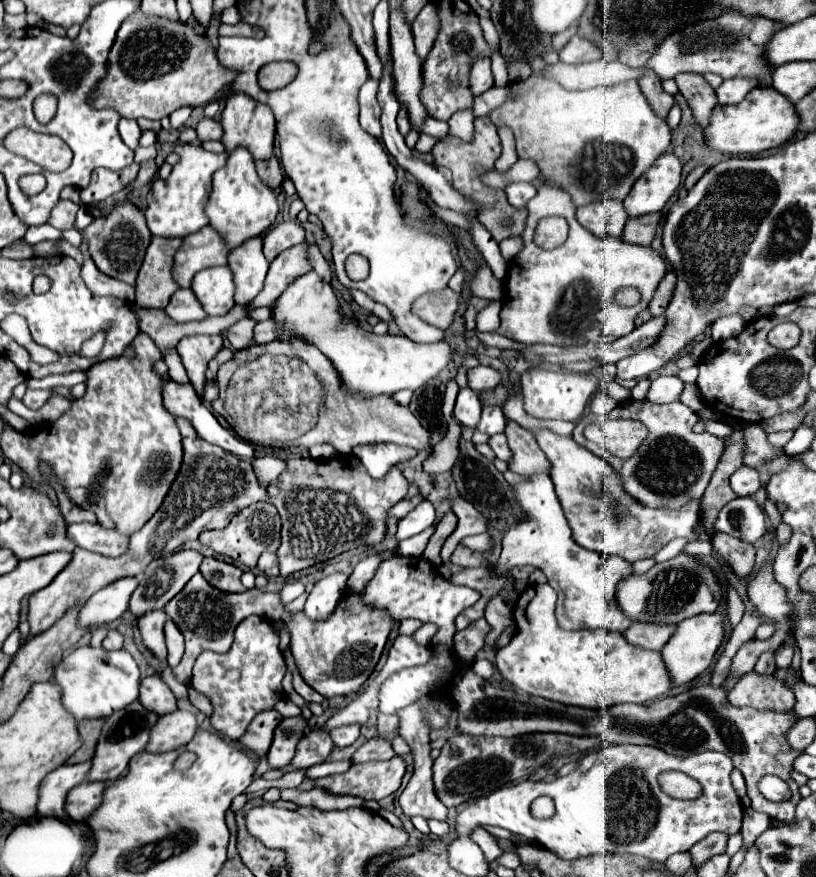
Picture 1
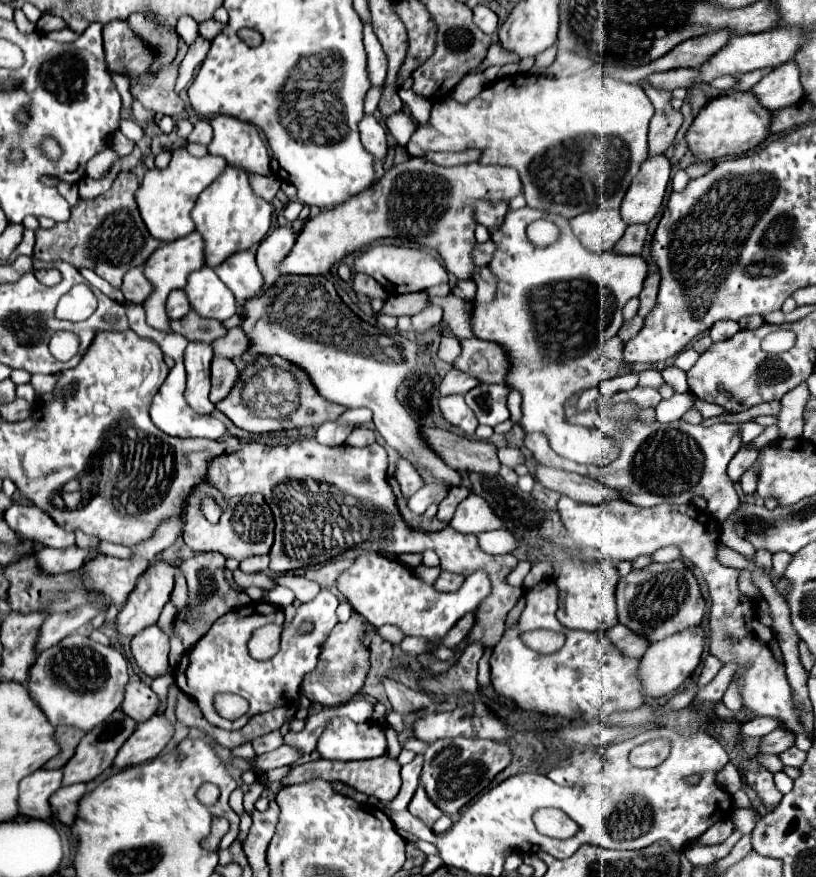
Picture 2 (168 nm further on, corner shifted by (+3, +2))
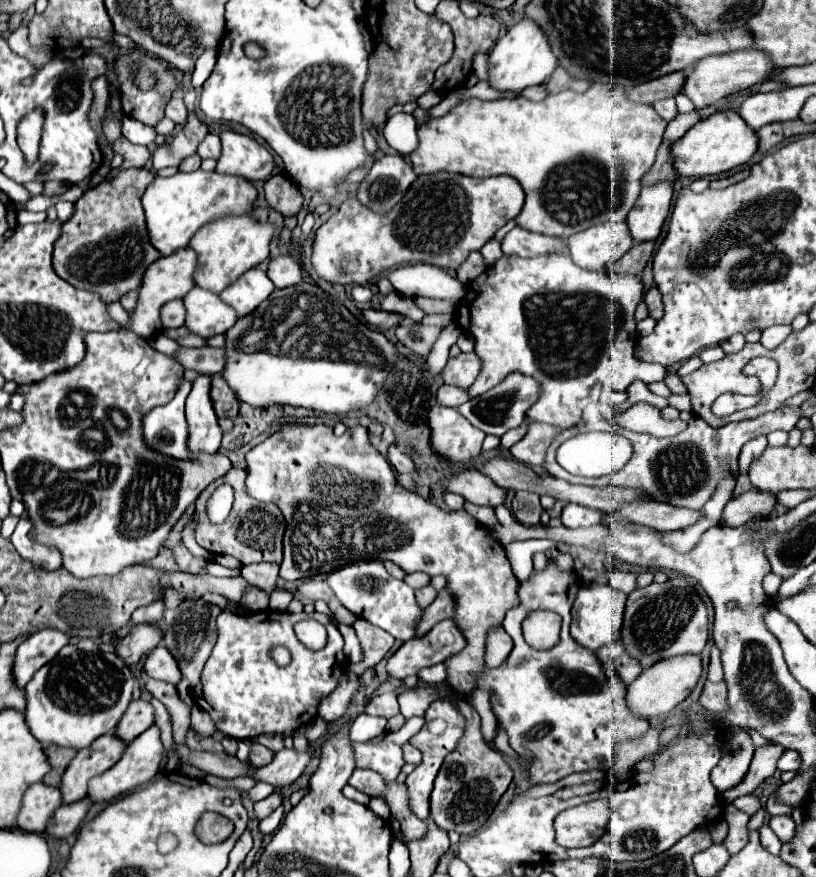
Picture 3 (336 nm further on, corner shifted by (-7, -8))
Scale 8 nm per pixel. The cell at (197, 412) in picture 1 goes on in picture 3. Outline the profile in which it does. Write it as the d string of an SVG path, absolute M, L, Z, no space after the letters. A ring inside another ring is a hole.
M183 382L169 404L157 406L143 416L143 438L151 450L177 460L187 458L185 398L189 392L191 392L191 384Z

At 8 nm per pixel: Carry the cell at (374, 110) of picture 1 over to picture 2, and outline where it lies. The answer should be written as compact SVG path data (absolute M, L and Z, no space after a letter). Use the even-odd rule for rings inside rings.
M365 114L363 120L359 122L359 132L361 132L361 142L363 146L377 158L385 158L387 154L387 140L385 140L385 128L377 122L373 114Z

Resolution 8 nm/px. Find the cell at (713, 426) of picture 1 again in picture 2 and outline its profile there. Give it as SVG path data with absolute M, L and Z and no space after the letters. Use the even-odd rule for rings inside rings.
M743 422L743 424L739 424L739 434L741 434L741 440L743 442L751 442L755 436L759 436L761 434L761 430L763 430L763 426L759 426L757 422Z

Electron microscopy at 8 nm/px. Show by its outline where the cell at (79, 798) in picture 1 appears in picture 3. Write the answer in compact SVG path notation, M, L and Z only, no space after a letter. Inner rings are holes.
M89 798L77 800L73 804L61 804L53 812L53 816L49 818L45 834L51 836L51 838L67 838L67 836L71 836L79 828L79 824L83 822L83 818L87 816L89 806L91 806Z

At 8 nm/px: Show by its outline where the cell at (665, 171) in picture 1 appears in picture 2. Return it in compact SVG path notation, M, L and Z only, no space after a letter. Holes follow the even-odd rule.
M667 156L647 158L623 198L621 218L627 224L647 224L663 202L669 178L671 162Z

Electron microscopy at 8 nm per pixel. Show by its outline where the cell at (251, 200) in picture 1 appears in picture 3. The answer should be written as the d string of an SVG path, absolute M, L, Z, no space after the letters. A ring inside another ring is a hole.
M251 214L245 216L225 216L225 220L217 220L213 224L207 224L205 228L197 230L195 236L189 242L189 248L193 248L197 252L197 270L193 274L195 286L201 286L209 292L219 294L225 286L233 284L241 274L245 274L249 268L255 268L257 264L261 264L267 256L269 256L269 242L273 236L273 226L269 222L257 222L251 218Z

